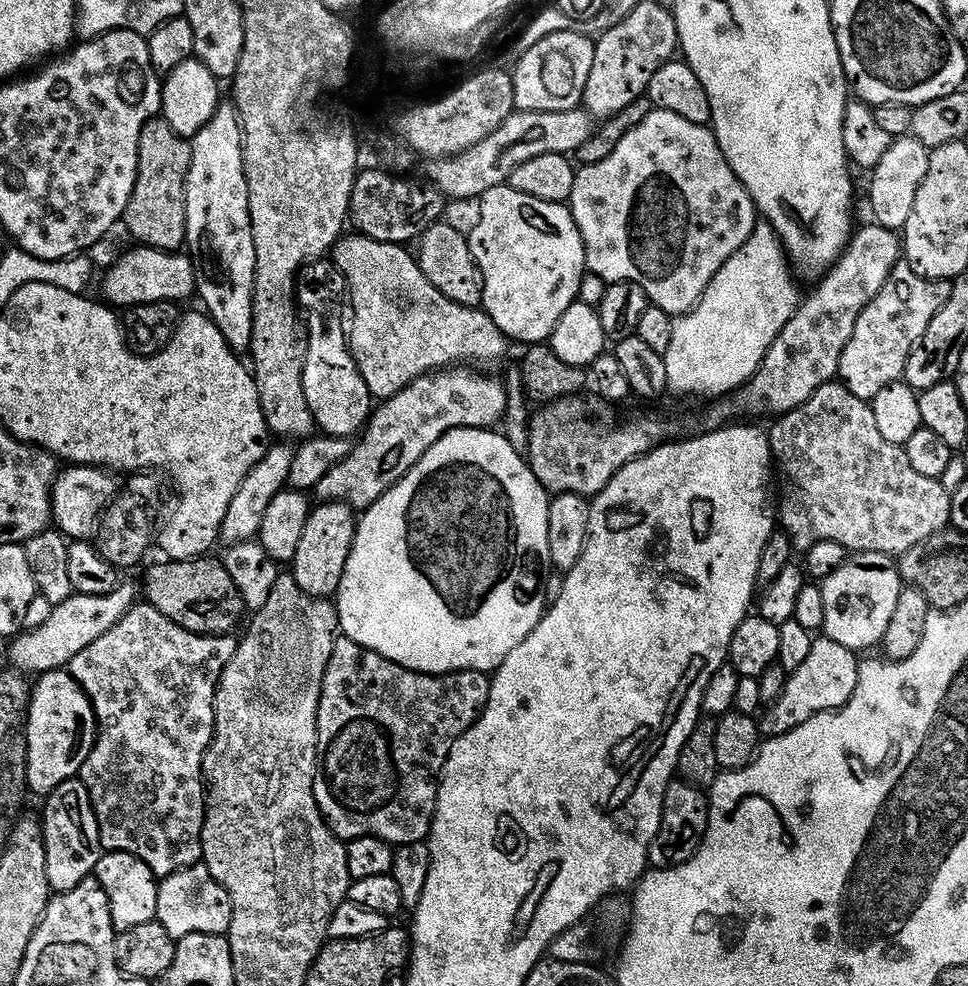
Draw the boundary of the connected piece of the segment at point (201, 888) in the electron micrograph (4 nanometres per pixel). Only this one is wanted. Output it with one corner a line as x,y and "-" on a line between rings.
203,864
192,865
163,877
159,883
156,918
177,942
194,933
225,935
233,920
233,903
230,902
229,892
210,874
208,867

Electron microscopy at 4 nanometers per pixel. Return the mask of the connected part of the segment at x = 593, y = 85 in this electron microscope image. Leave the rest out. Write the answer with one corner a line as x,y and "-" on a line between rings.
642,2
624,21
605,28
599,33
600,40
595,41
594,66
590,70
590,82
586,82
584,91
583,107
585,109
589,108
594,115
603,115
604,118
618,115
626,106
630,106
632,102
647,93
651,80
658,73
659,68
673,59
672,51
677,51
678,48
676,26
671,19
660,20
659,12
658,5

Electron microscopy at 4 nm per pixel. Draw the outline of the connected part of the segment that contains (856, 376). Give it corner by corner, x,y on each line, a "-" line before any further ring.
911,270
897,271
894,278
896,282
902,282
904,296
900,298
899,292
894,288
884,289
876,296
871,306
860,316
860,325
856,328
850,346
846,346
840,363
839,379
844,387
850,390
850,394
869,402
879,392
886,390
886,386
897,383
904,376
911,354
933,327
937,314
948,306
952,298
949,290
951,287
945,281
926,279

